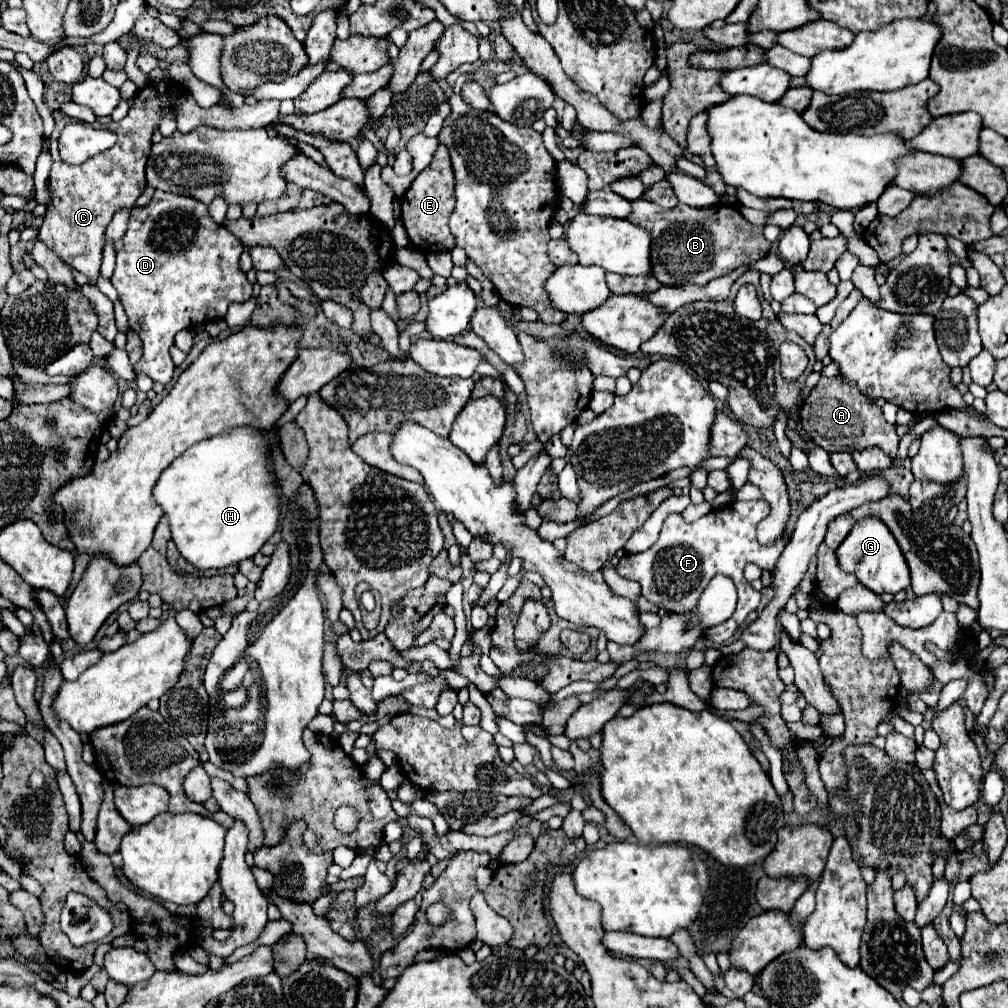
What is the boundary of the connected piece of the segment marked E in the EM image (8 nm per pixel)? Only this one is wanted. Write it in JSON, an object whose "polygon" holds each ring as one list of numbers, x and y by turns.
{"polygon":[[444,144,438,146,432,162,428,168,424,168,418,178,412,182,410,190,402,196,402,222,408,232,408,238,412,240,410,244,424,252,450,252,456,246,454,236,450,234,448,228,448,218,454,212,454,170,450,162,450,152]]}

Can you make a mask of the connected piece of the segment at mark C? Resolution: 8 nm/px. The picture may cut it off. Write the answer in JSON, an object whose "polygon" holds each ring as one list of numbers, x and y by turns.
{"polygon":[[148,82,142,90,134,96,134,106,130,108,128,116,120,122,114,122,114,130,118,134,116,146,110,150,86,160,80,166,70,166,62,162,58,156,58,136,64,130,66,124,74,122,70,116,66,116,60,110,54,110,54,130,50,134,50,152,54,158,54,166,50,170,48,188,52,194,52,204,48,206,48,212,44,216,44,224,40,226,40,240,44,244,54,246,54,252,58,256,64,256,64,260,78,272,96,278,100,272,102,262,102,246,104,246,104,234,106,226,110,224,112,216,122,208,132,208,136,198,146,188,147,181,145,167,152,148,152,134,160,126,160,120,164,118,164,112,170,110,176,114,178,98,184,94,184,88,176,82,170,82,166,88,166,94,160,94,154,82]]}

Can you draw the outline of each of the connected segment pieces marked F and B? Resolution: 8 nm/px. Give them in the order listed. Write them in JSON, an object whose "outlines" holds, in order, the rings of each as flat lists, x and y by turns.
{"outlines":[[[764,498,758,500,732,500,728,506,710,510,706,516,696,520,694,524,686,524,680,514,670,514,664,520,662,534,658,542,640,554,626,554,620,558,618,574,636,580,642,586,642,596,650,602,654,602,658,608,664,608,668,612,690,612,694,604,698,602,702,590,708,586,708,582,716,574,726,574,734,580,738,590,738,606,736,612,726,624,720,624,718,628,712,628,706,632,706,638,714,644,728,642,734,632,744,624,746,616,758,608,760,604,760,592,756,592,744,578,744,566,748,562,760,566,762,570,772,572,776,566,776,560,780,558,786,540,786,530,768,546,758,544,756,540,756,526,760,520,764,520,770,514,770,504]],[[634,200,634,212,630,222,652,230,652,268,654,278,664,286,682,284,706,284,714,278,726,276,742,264,764,258,770,252,770,242,762,236,762,228,750,224,736,206,718,202,710,208,694,208,678,204,672,210,664,210,650,200]]]}

